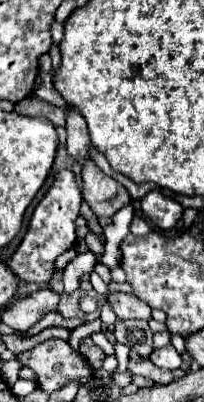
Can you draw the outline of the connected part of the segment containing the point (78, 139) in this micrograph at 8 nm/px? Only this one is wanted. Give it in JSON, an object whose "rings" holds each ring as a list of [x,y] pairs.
{"rings":[[[67,108],[65,110],[65,130],[67,130],[67,152],[71,158],[85,162],[87,156],[87,148],[89,148],[89,130],[87,130],[87,122],[85,118],[75,110],[75,108]]]}

